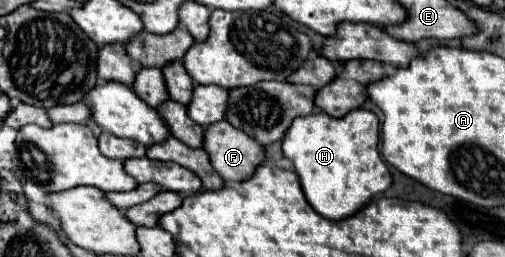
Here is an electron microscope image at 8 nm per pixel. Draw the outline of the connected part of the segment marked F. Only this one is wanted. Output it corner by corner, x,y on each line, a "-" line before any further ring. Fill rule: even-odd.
217,121
203,131
203,149
209,155
213,169
227,181
239,183
249,179
257,165
263,163
263,147
231,127
227,121

